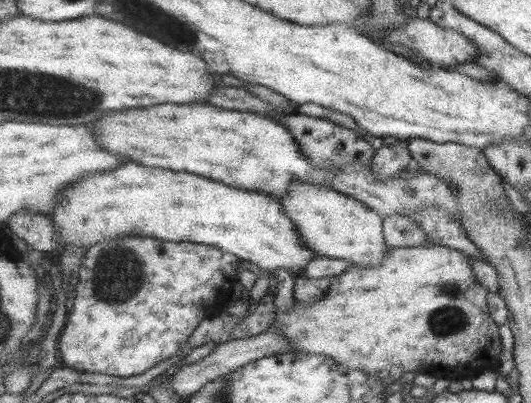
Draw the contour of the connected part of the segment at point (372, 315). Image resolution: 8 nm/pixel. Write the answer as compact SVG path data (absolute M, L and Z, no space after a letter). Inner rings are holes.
M434 243L389 248L387 255L380 265L352 265L346 273L336 276L330 293L318 303L306 305L295 300L292 309L278 309L270 327L288 336L292 350L326 355L337 363L372 375L387 386L410 372L460 381L467 377L473 380L476 371L484 373L484 367L502 367L496 358L498 352L502 354L504 346L498 333L499 324L488 311L490 291L476 280L470 256L456 248Z

